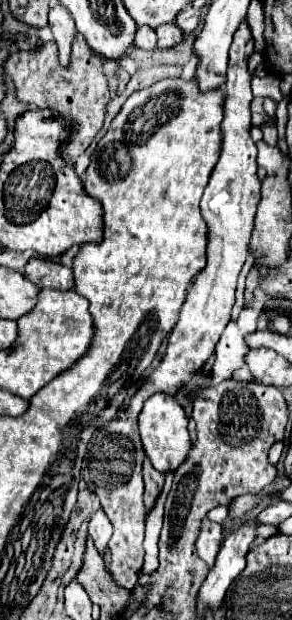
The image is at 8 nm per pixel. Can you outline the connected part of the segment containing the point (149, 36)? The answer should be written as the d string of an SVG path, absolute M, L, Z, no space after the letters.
M140 25L138 29L136 29L136 35L134 35L134 43L136 43L136 47L140 47L140 49L156 49L156 33L154 33L154 29L150 29L150 27L146 27L146 25Z

